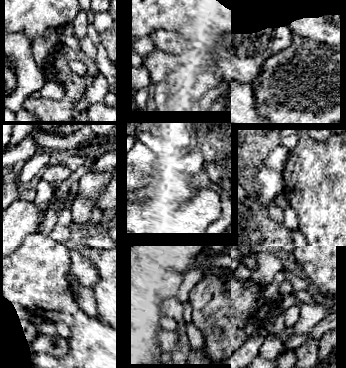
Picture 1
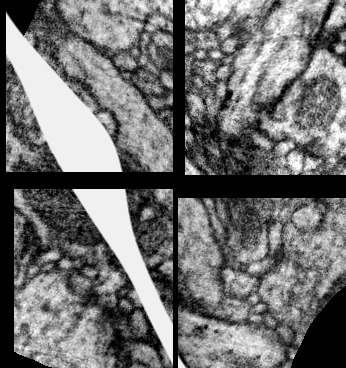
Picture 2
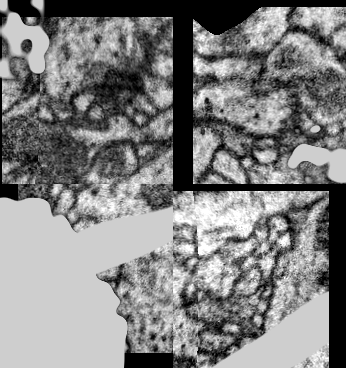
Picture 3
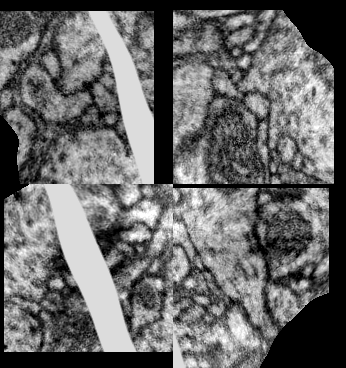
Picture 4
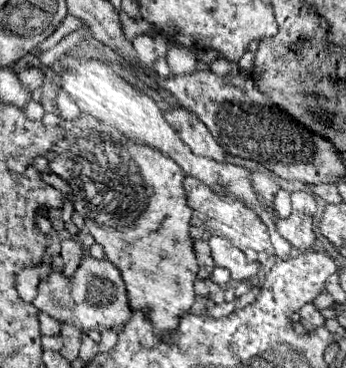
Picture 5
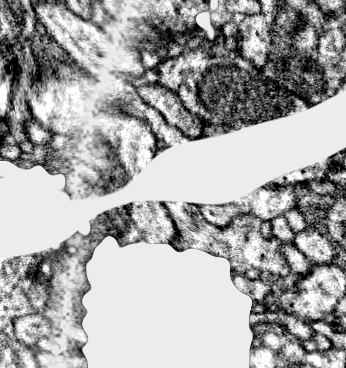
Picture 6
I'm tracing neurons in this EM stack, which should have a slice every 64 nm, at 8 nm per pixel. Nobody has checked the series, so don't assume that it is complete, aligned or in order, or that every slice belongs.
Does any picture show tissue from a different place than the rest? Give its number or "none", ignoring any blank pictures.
none

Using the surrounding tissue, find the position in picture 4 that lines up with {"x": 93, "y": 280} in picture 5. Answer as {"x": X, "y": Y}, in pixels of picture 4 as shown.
{"x": 291, "y": 220}

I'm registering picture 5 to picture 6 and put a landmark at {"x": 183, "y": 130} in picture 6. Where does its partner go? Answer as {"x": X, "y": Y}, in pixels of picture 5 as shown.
{"x": 212, "y": 162}

